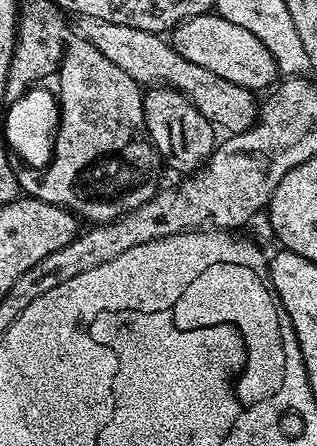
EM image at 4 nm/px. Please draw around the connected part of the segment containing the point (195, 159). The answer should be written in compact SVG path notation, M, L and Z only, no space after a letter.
M153 86L143 96L143 118L149 140L157 149L158 156L177 174L192 174L213 155L215 126L176 88Z

